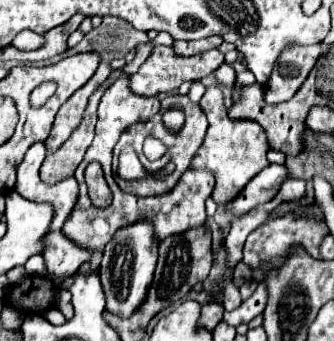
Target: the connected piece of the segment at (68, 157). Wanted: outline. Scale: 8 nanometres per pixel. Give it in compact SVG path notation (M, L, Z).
M97 89L89 99L87 111L83 115L81 125L71 133L71 137L57 149L57 153L47 155L41 165L41 179L47 179L47 183L57 183L65 177L73 177L77 165L81 163L87 147L93 141L95 121L97 121L97 105L101 99L101 91Z

